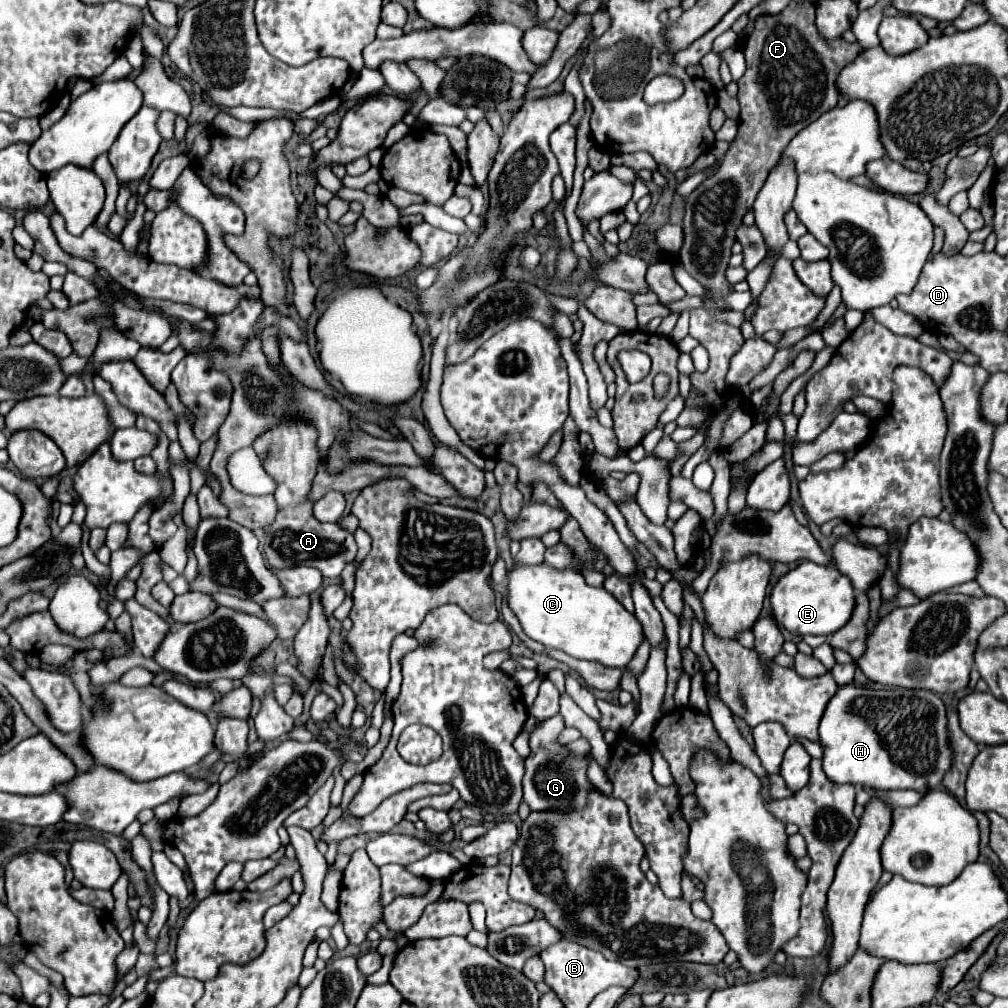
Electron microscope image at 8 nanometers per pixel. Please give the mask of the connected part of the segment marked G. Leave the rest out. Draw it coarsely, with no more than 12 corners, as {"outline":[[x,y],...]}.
{"outline":[[562,715],[530,733],[530,811],[582,811],[588,759],[558,743]]}

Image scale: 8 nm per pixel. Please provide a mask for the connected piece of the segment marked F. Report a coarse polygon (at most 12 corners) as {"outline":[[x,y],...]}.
{"outline":[[814,3],[758,17],[738,135],[686,199],[682,267],[718,299],[736,229],[862,53]]}

